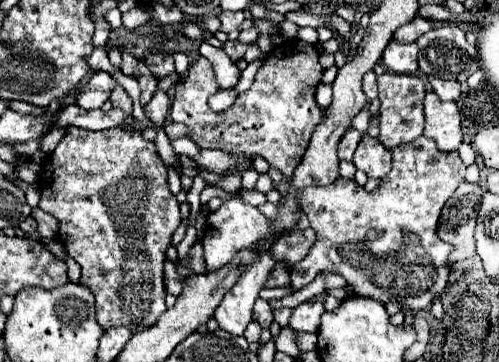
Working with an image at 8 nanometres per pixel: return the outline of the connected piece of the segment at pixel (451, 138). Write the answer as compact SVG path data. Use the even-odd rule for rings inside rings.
M427 92L423 101L425 126L423 136L435 140L441 152L457 150L463 142L461 114L455 102L443 102L435 92Z

